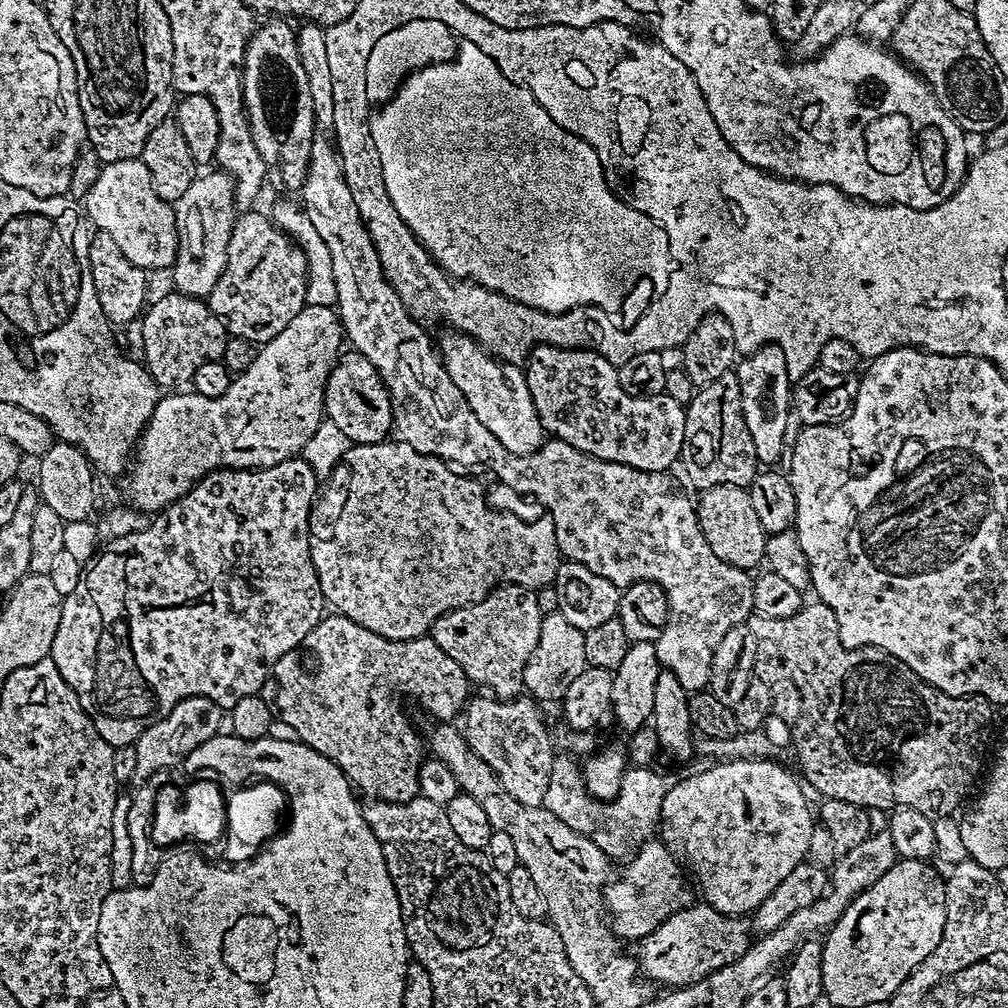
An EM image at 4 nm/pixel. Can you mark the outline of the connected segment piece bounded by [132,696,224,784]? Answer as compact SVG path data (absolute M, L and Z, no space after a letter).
M191 696L178 702L178 706L170 710L170 714L154 722L137 738L134 747L138 754L138 766L134 766L132 780L144 784L163 768L172 768L175 764L176 767L183 765L184 759L194 750L198 750L202 742L217 736L218 722L221 721L223 712L223 708L219 708L213 700L205 696Z

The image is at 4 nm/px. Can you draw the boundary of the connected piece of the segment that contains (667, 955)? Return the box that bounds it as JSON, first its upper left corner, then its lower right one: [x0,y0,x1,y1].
[634,902,754,990]

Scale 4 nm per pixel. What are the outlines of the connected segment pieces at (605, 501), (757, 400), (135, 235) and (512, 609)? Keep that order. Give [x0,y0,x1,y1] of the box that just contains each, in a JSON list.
[[483,438,753,694],[734,344,794,466],[82,158,176,270],[431,584,545,700]]

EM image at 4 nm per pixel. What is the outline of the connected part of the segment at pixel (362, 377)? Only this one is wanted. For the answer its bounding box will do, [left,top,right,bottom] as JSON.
[324,350,393,444]

